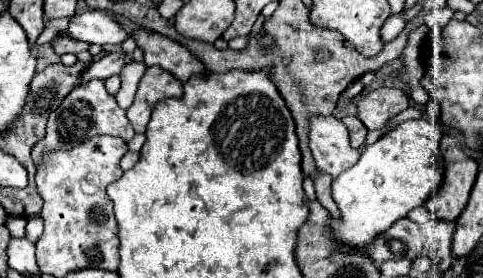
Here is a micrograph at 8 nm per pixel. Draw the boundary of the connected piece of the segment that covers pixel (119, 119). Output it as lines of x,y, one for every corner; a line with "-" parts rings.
90,80
84,86
72,90
62,102
60,106
50,114
48,118
48,126
46,126
46,138
42,138
34,148
32,148
32,160
34,166
38,168
44,160
44,156
50,150
72,150
88,140
92,140
92,136
118,136
124,142
130,142
134,136
132,124
126,118
126,112
118,106
118,102
114,100
114,96
110,96
104,88
102,80

